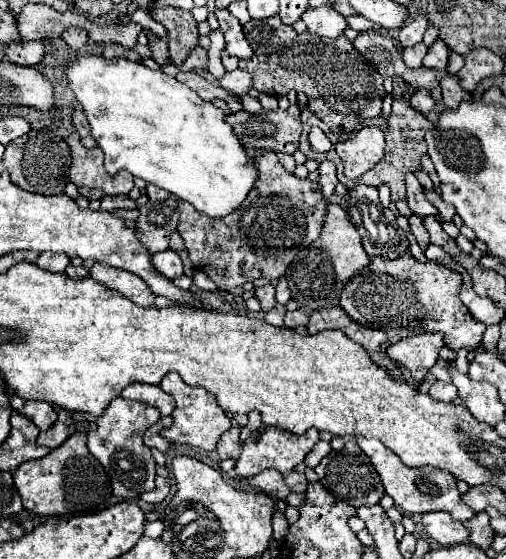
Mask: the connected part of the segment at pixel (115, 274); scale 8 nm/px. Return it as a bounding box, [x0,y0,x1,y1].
[89,264,173,308]

